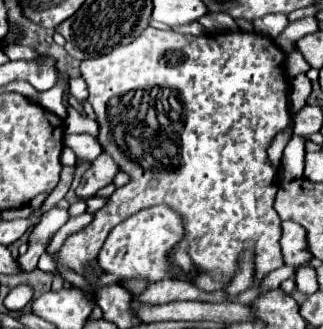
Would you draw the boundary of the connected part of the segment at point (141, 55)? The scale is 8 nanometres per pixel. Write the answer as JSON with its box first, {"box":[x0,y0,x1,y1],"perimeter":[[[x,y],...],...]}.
{"box":[38,26,290,292],"perimeter":[[[148,26],[142,36],[138,36],[132,44],[126,44],[126,46],[120,46],[120,48],[114,48],[110,54],[104,54],[100,58],[90,58],[90,60],[84,60],[82,66],[80,66],[80,72],[84,76],[84,80],[88,82],[88,88],[90,88],[90,104],[98,116],[98,124],[100,124],[100,144],[104,148],[104,152],[108,152],[116,164],[120,164],[122,172],[128,172],[132,176],[132,180],[118,188],[110,198],[108,198],[108,204],[104,208],[100,208],[96,214],[94,214],[94,220],[90,226],[86,226],[82,232],[78,234],[72,234],[66,244],[60,248],[58,252],[58,258],[50,258],[50,254],[42,254],[40,256],[40,262],[38,262],[38,268],[42,272],[52,272],[58,268],[58,262],[66,264],[70,270],[74,270],[76,274],[80,276],[96,276],[96,268],[86,268],[86,264],[90,262],[96,262],[96,252],[100,250],[100,246],[104,244],[108,232],[120,224],[122,220],[126,220],[128,216],[136,214],[138,210],[142,208],[148,208],[148,206],[154,206],[154,204],[168,204],[172,208],[176,208],[182,216],[184,216],[184,224],[186,224],[186,238],[174,248],[172,252],[172,260],[188,274],[194,276],[194,284],[206,292],[212,292],[212,290],[222,290],[234,276],[234,270],[238,268],[238,256],[242,250],[252,250],[254,252],[254,262],[256,262],[256,276],[258,280],[262,280],[268,272],[280,268],[284,262],[282,262],[282,252],[280,252],[280,236],[282,236],[282,228],[280,228],[280,216],[276,214],[274,210],[274,198],[276,198],[276,192],[278,192],[278,174],[276,170],[270,166],[268,158],[266,158],[266,150],[268,146],[272,144],[274,136],[282,130],[288,128],[290,124],[290,114],[288,114],[288,82],[282,74],[282,64],[284,64],[284,52],[280,50],[280,46],[276,46],[276,42],[268,36],[262,36],[262,34],[256,34],[256,32],[242,32],[242,30],[236,30],[236,32],[218,32],[218,34],[202,34],[202,36],[184,36],[184,34],[178,34],[174,30],[156,30],[152,26]]]}

